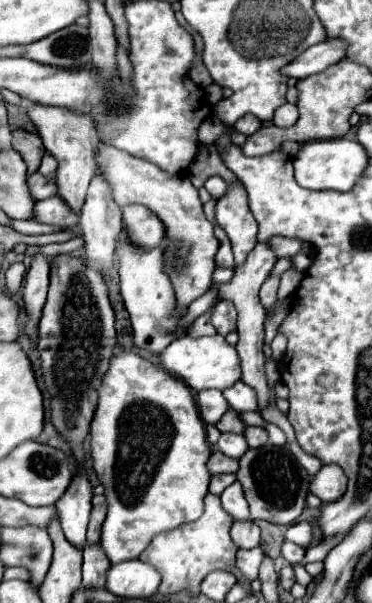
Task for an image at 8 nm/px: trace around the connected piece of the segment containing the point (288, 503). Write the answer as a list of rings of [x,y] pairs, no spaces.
[[[271,443],[249,449],[239,459],[237,481],[243,485],[245,499],[251,509],[251,519],[265,519],[277,525],[293,525],[305,507],[305,497],[309,493],[309,475],[297,463],[289,447],[275,447]]]

